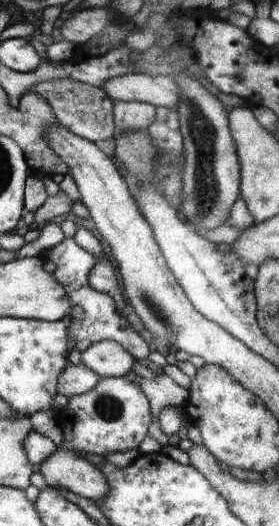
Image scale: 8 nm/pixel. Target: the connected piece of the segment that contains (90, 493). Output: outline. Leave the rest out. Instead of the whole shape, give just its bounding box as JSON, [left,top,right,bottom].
[40,447,107,505]

